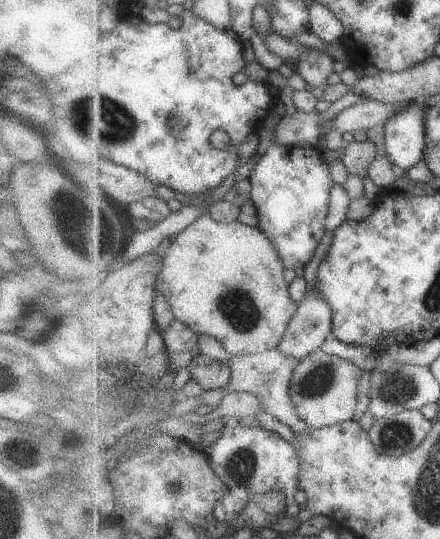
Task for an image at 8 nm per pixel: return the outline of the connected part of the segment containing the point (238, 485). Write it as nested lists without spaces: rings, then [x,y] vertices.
[[[227,426],[222,428],[222,435],[216,443],[205,448],[212,460],[214,469],[231,487],[231,494],[216,510],[216,516],[224,523],[243,514],[249,500],[271,491],[281,491],[286,494],[286,516],[297,516],[303,508],[297,500],[297,490],[300,490],[301,461],[293,443],[287,442],[279,434],[262,427],[245,428],[245,426]]]

